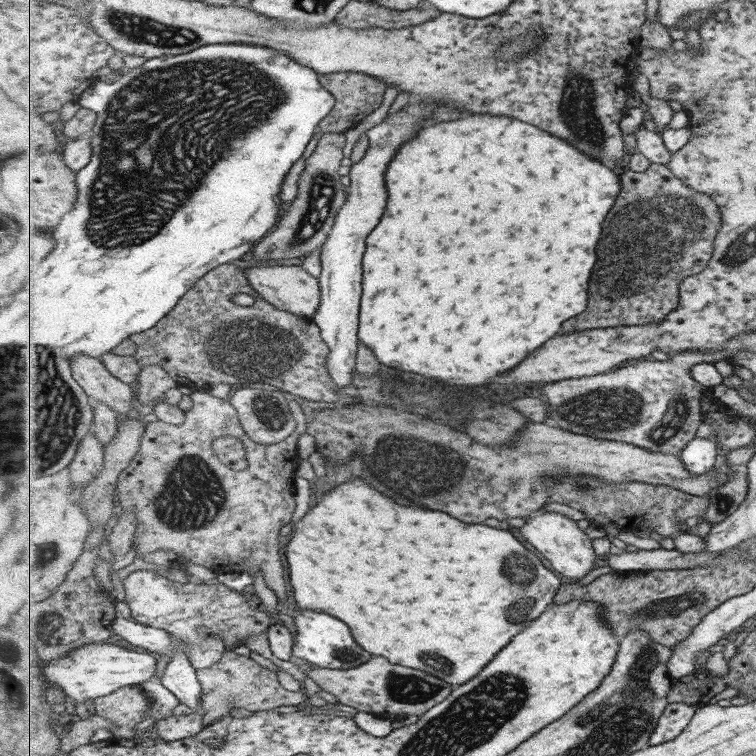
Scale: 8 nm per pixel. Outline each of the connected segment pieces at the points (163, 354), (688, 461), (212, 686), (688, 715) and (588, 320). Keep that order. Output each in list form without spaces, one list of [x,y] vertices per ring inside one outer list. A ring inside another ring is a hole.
[[[223,264],[203,276],[194,288],[187,292],[177,307],[162,319],[157,326],[139,334],[139,350],[133,355],[143,368],[147,365],[158,365],[171,374],[178,384],[191,386],[196,390],[210,390],[215,384],[251,384],[252,381],[263,381],[274,385],[289,394],[297,395],[311,401],[319,401],[328,405],[339,405],[351,396],[373,404],[389,404],[402,408],[401,400],[395,397],[393,388],[383,392],[383,379],[379,374],[364,376],[355,372],[353,384],[343,388],[339,386],[329,368],[327,359],[330,349],[322,338],[322,332],[311,317],[302,317],[289,311],[277,308],[270,300],[264,300],[246,278],[247,274],[235,264]],[[237,294],[250,295],[254,300],[251,307],[239,306],[233,302]]]
[[[714,437],[696,438],[691,440],[691,444],[687,445],[680,454],[683,463],[687,465],[687,469],[691,473],[697,475],[705,475],[711,472],[713,466],[717,464],[717,456],[719,456],[719,444]]]
[[[227,651],[221,660],[209,668],[197,671],[199,682],[203,688],[199,697],[203,724],[209,726],[230,716],[231,709],[247,711],[267,711],[280,706],[296,706],[308,698],[302,690],[291,692],[283,688],[277,680],[277,674],[265,668],[264,662],[245,651]]]
[[[671,703],[662,715],[658,728],[654,731],[650,745],[660,745],[680,736],[694,718],[697,706]]]
[[[652,163],[649,166],[649,170],[645,170],[645,172],[635,172],[629,169],[622,176],[623,189],[619,193],[619,199],[615,202],[615,208],[611,210],[611,216],[607,216],[607,224],[603,228],[603,240],[599,242],[599,248],[597,248],[597,252],[599,252],[599,284],[597,284],[597,276],[595,276],[595,284],[591,284],[591,288],[589,288],[591,304],[575,320],[567,320],[567,324],[563,324],[563,334],[573,334],[573,332],[581,332],[581,330],[593,330],[593,328],[647,325],[647,323],[659,323],[659,321],[663,321],[671,311],[679,307],[679,286],[681,286],[681,282],[685,278],[689,278],[689,276],[699,275],[701,272],[704,272],[710,260],[713,259],[713,252],[716,248],[715,242],[723,227],[721,208],[719,208],[717,201],[713,197],[683,183],[683,180],[679,179],[675,175],[675,172],[671,171],[671,168],[666,164]]]

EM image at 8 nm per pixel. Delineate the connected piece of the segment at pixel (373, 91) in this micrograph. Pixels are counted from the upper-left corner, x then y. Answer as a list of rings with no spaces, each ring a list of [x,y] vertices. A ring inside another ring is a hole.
[[[333,72],[333,74],[319,74],[319,82],[323,88],[327,88],[335,96],[335,106],[333,110],[321,120],[318,126],[319,133],[343,133],[348,128],[353,128],[354,124],[361,122],[365,116],[373,114],[381,104],[383,96],[387,90],[387,84],[381,82],[379,78],[367,76],[359,72]]]

